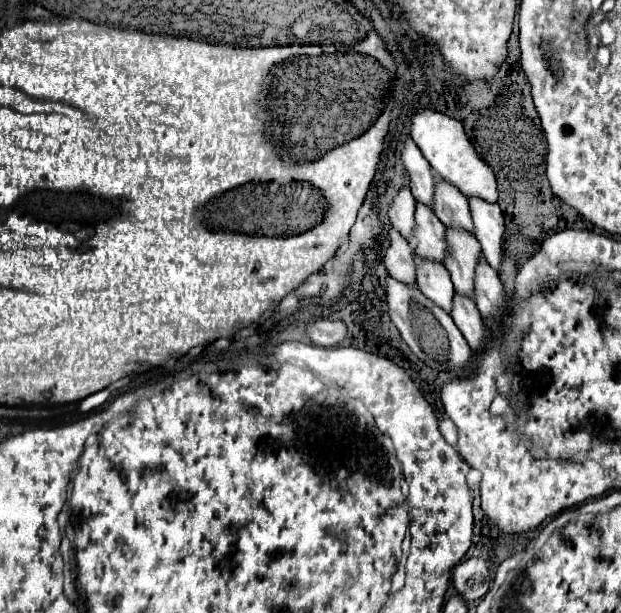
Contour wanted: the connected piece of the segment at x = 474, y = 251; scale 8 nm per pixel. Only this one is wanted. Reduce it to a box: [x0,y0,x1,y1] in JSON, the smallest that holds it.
[445,230,481,296]

